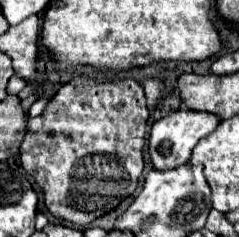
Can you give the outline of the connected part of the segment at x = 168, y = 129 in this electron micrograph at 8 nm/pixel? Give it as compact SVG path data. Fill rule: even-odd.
M186 107L162 117L160 121L156 121L152 125L152 133L150 133L150 139L148 139L148 145L150 145L148 153L150 153L152 167L162 171L162 169L174 169L178 165L188 163L190 153L196 147L196 143L200 139L204 139L206 135L210 135L216 129L218 123L220 123L220 119L216 115L192 111L192 109L186 109Z

